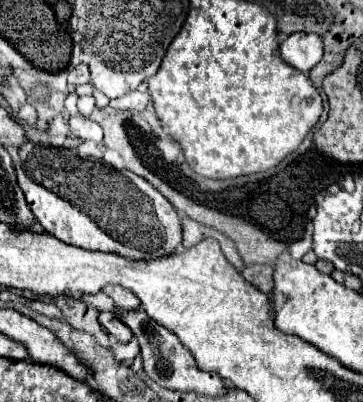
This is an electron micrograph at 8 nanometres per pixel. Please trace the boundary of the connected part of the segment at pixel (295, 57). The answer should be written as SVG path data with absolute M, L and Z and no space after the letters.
M292 34L280 46L280 56L290 66L308 74L324 56L324 42L316 34Z

